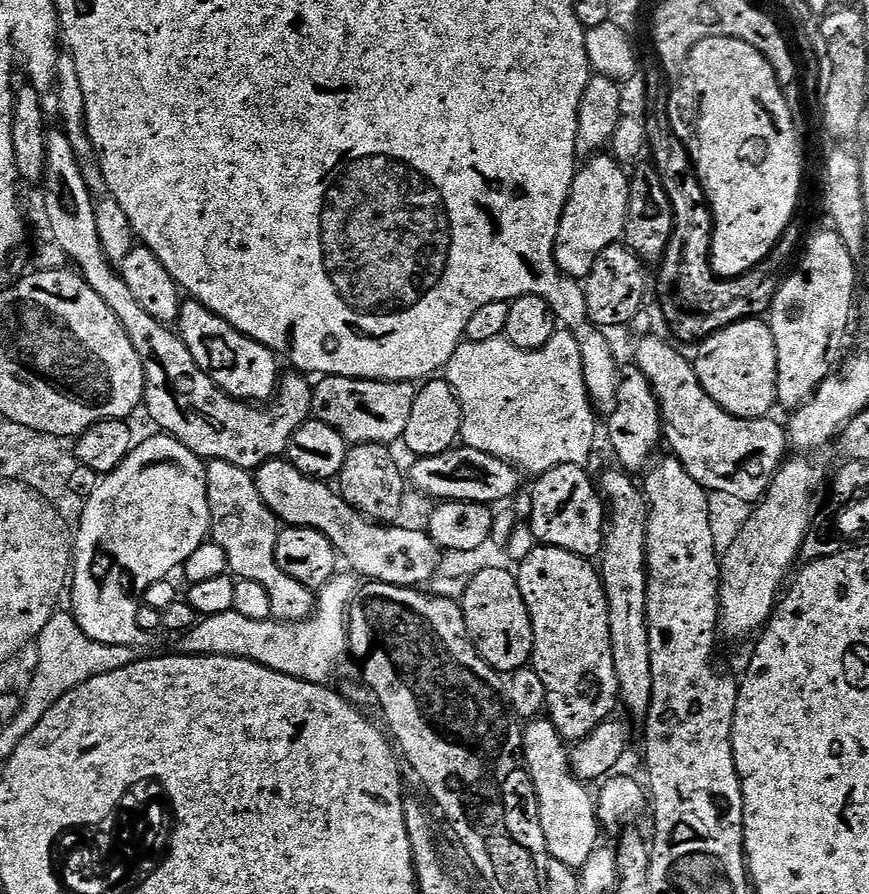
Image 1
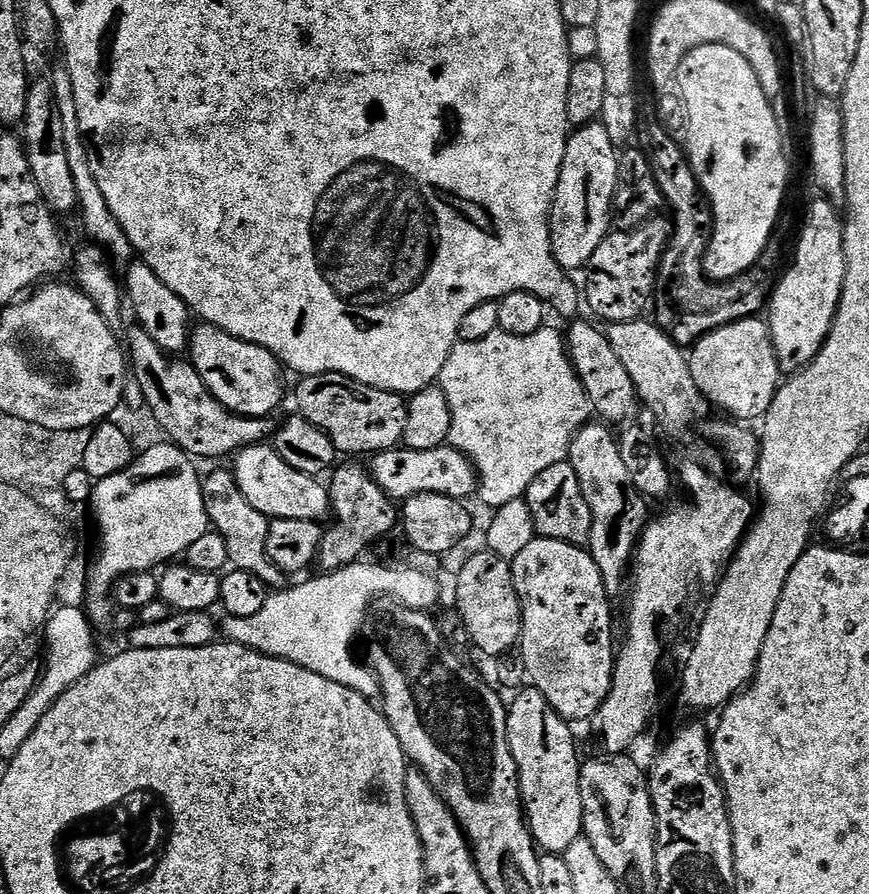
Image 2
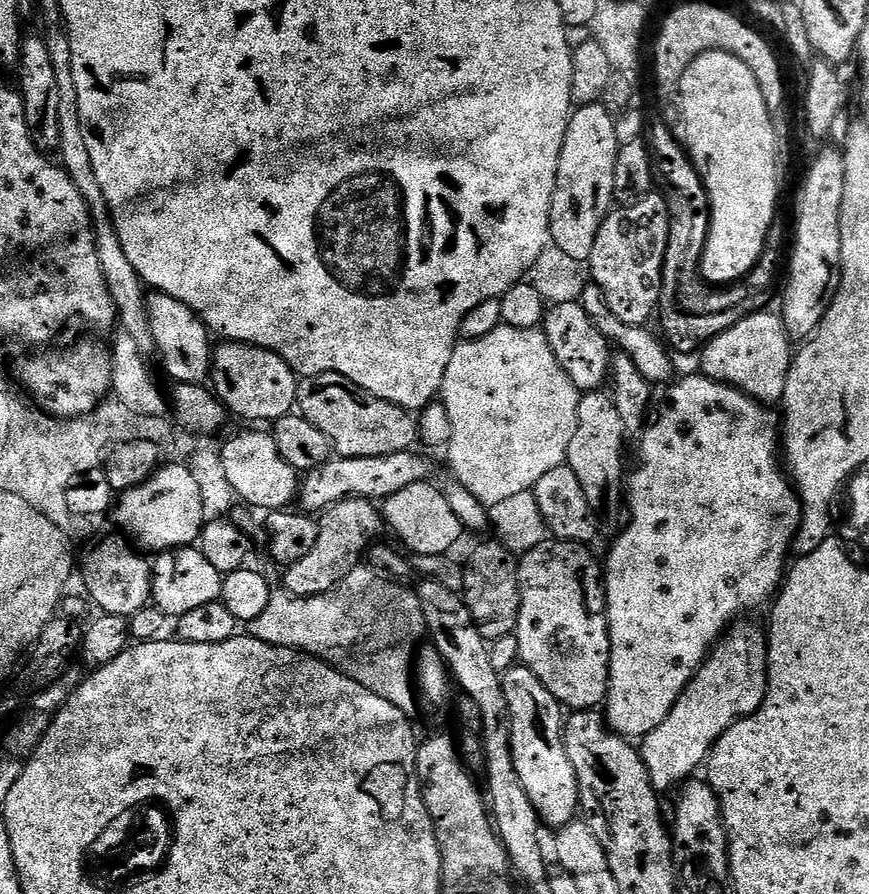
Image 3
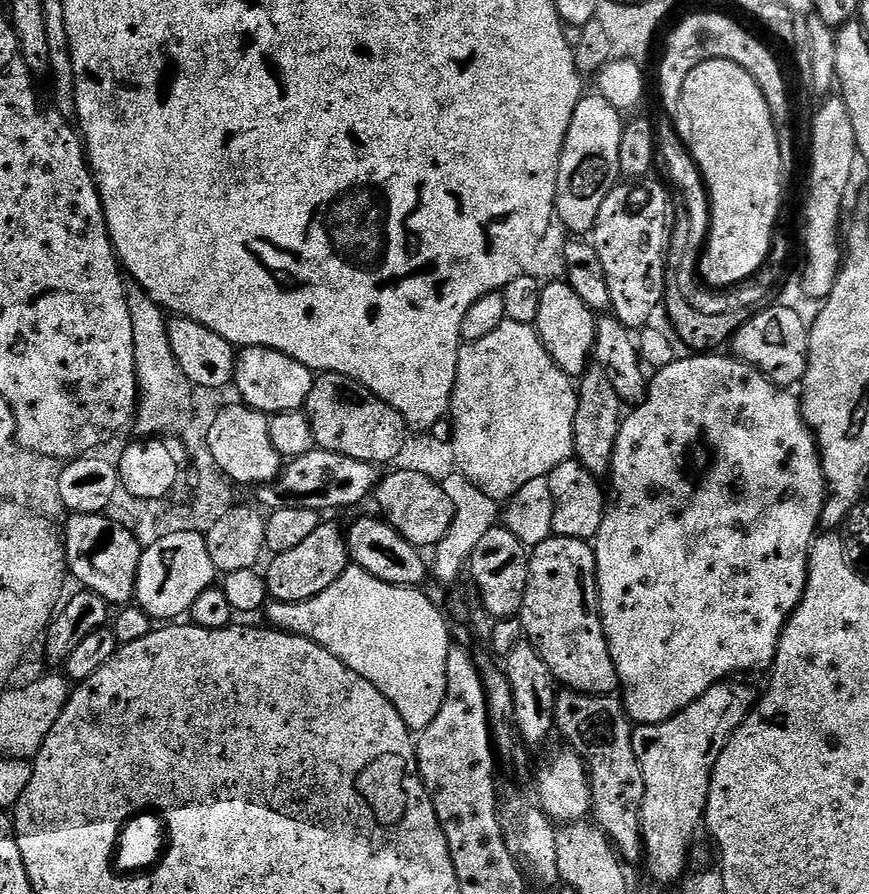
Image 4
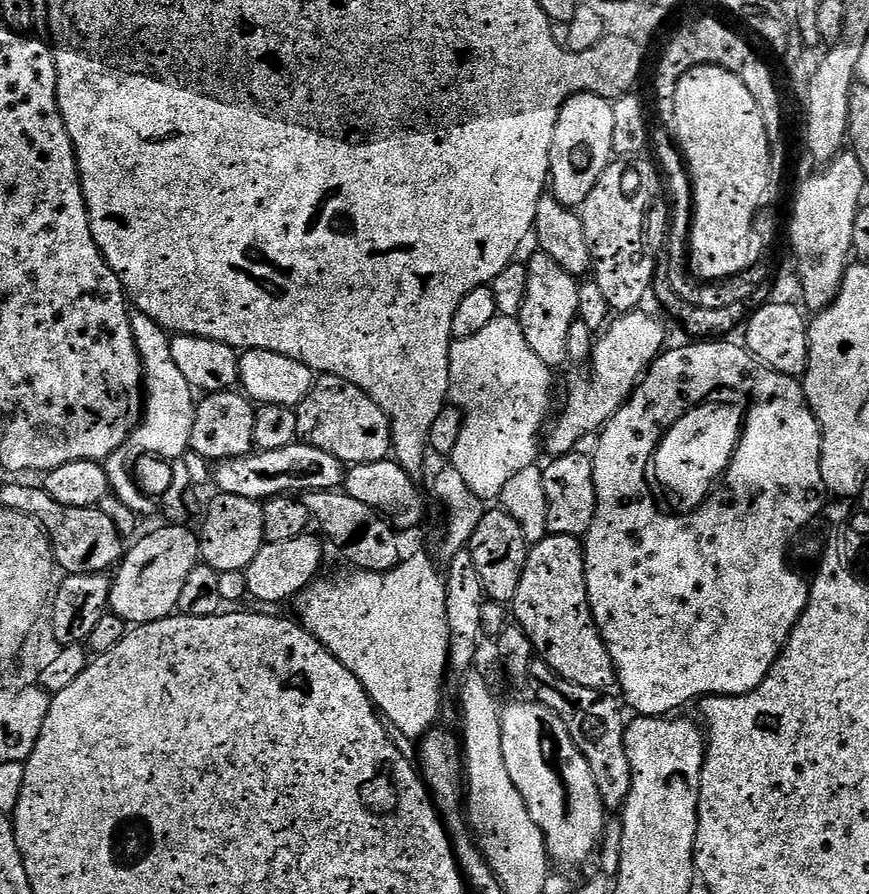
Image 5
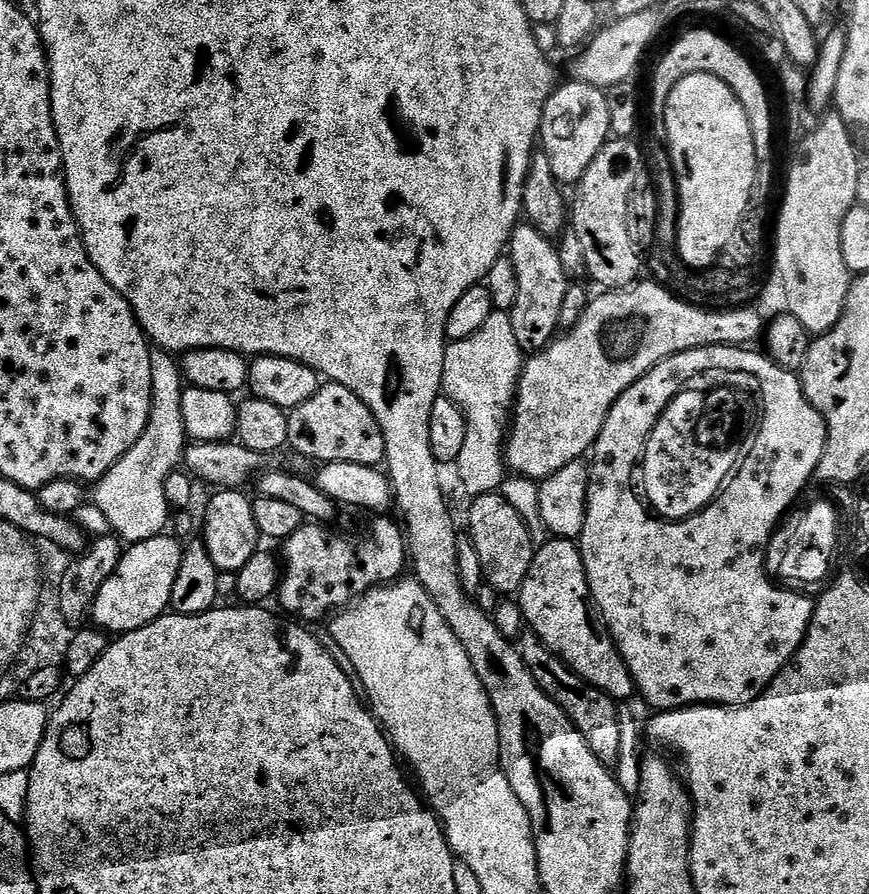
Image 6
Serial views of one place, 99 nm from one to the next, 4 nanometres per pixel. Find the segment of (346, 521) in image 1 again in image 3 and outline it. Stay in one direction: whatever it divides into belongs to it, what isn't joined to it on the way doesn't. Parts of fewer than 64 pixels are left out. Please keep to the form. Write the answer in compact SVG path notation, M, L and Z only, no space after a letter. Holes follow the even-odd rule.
M267 431L240 432L237 436L230 437L224 448L219 449L219 453L222 465L225 466L226 478L229 479L235 495L245 505L253 509L284 510L291 505L288 504L291 500L293 503L297 499L298 473L280 457L276 439Z

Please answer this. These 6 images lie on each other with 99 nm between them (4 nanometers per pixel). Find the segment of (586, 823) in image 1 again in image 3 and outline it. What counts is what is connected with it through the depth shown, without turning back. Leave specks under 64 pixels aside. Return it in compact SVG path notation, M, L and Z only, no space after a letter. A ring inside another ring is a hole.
M517 664L501 675L503 693L506 694L511 750L515 773L526 790L541 821L548 827L561 828L576 817L582 789L573 763L566 755L562 705L542 685L538 676L523 664Z

